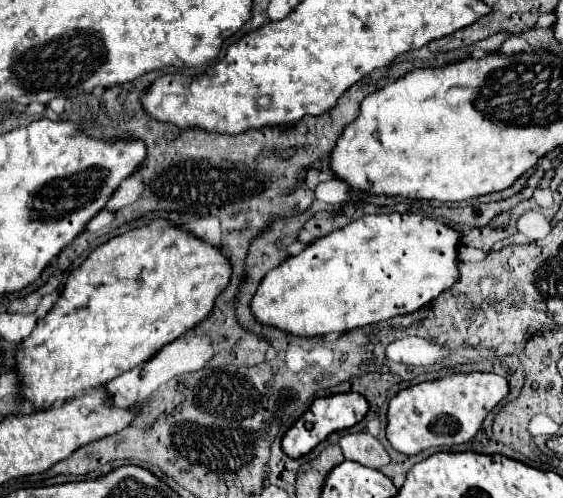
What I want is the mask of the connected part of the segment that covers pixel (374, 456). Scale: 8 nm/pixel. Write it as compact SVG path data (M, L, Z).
M369 432L343 434L343 436L339 436L339 446L347 460L359 462L369 468L379 470L381 466L387 466L391 462L389 454L381 446L381 442L377 438L373 438Z

